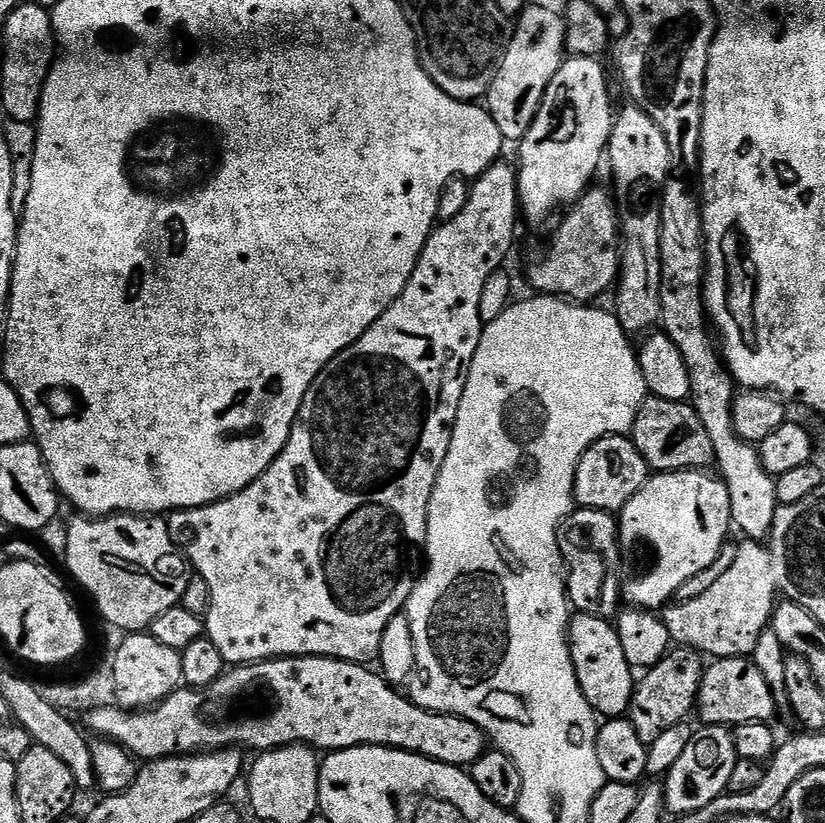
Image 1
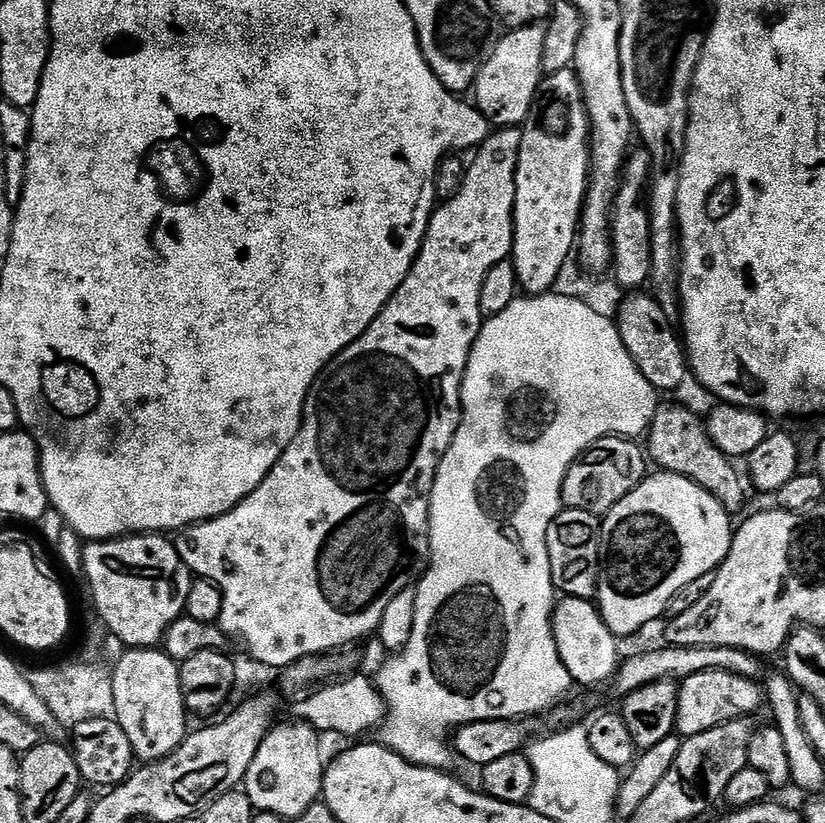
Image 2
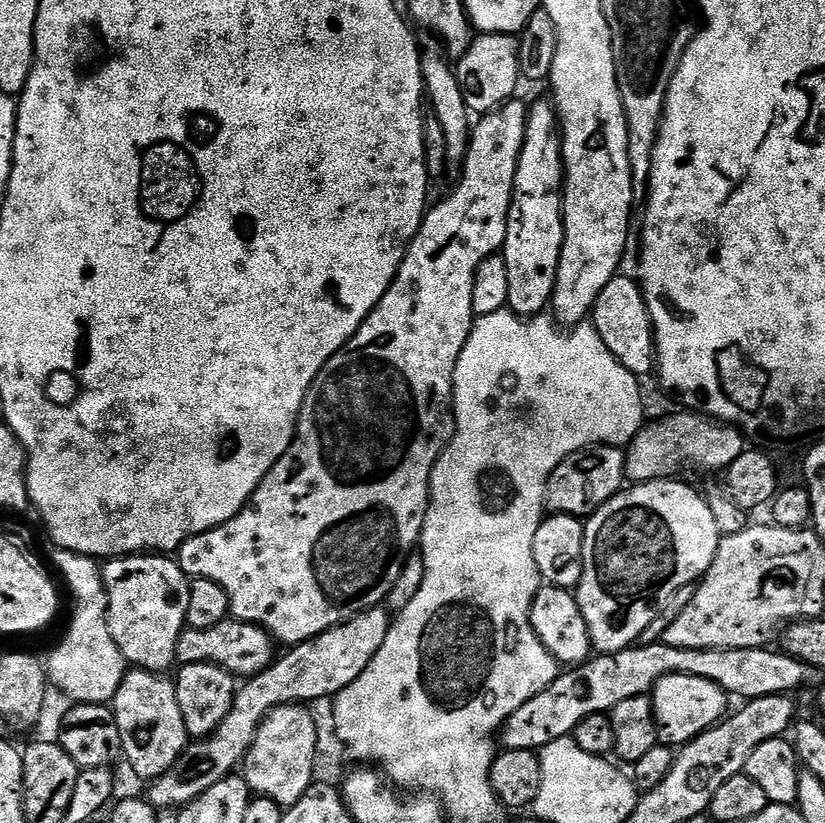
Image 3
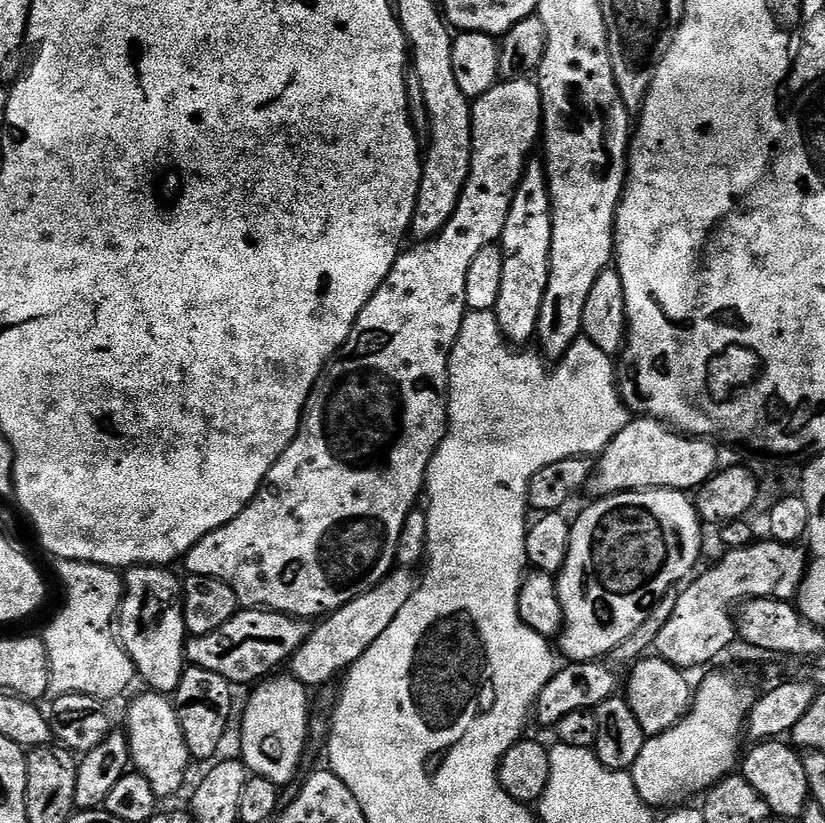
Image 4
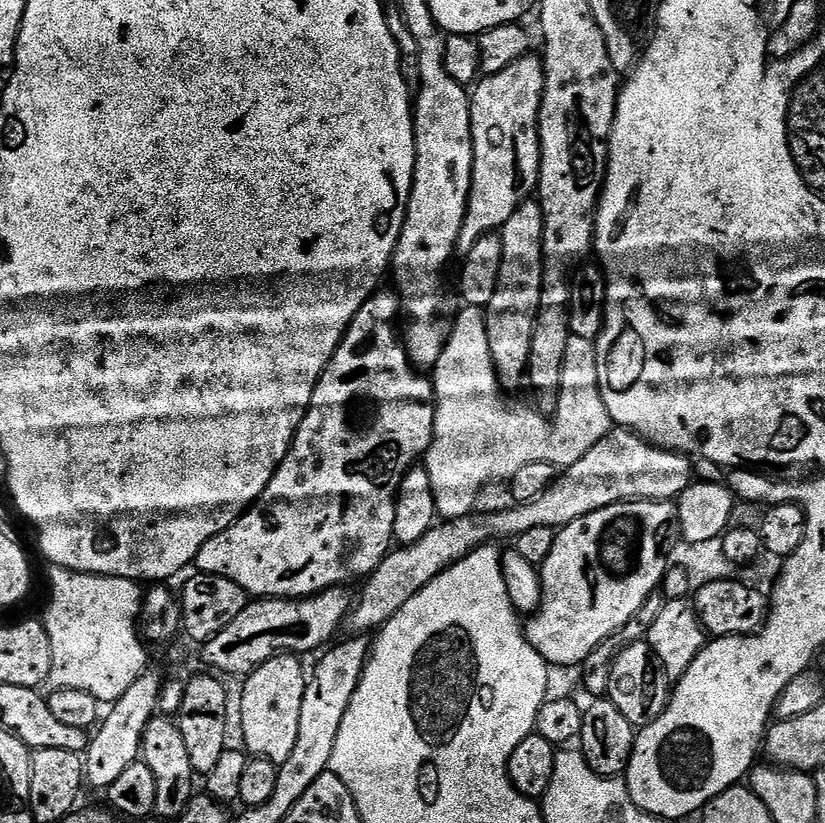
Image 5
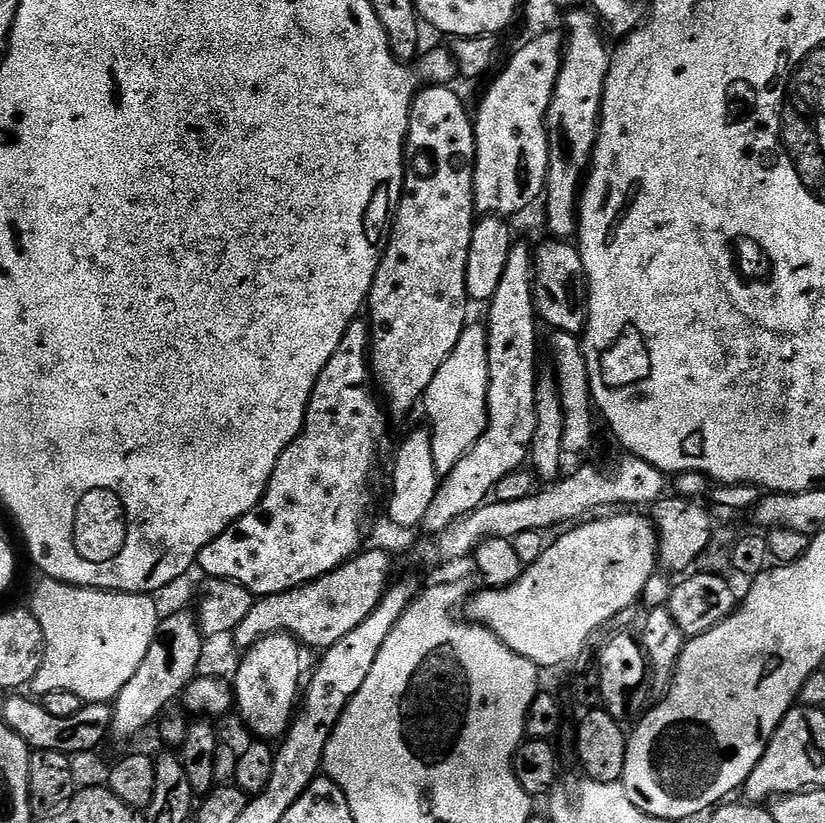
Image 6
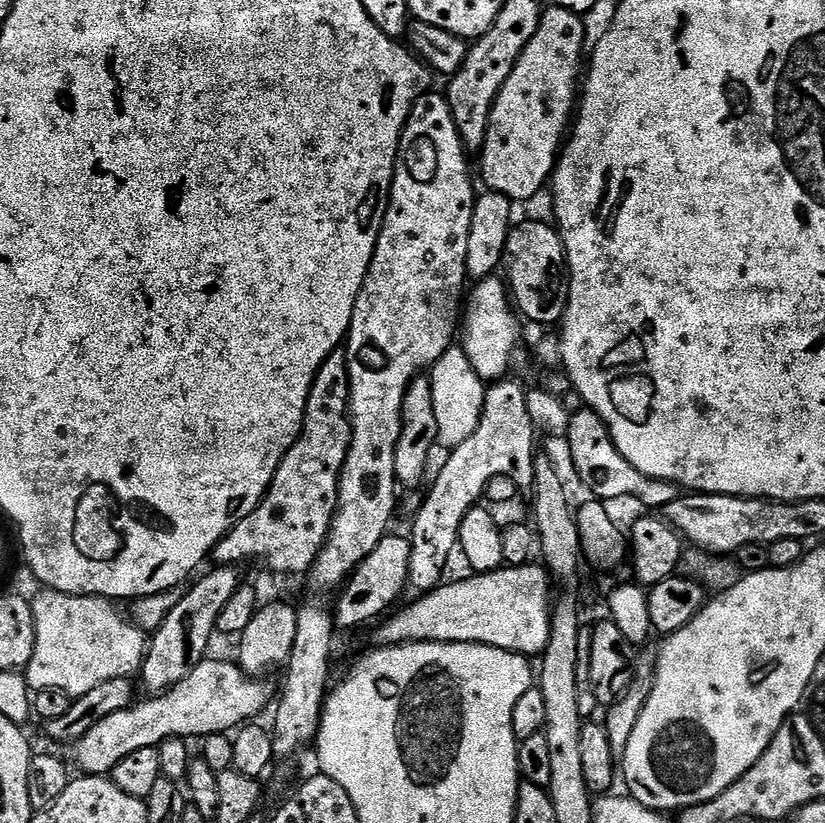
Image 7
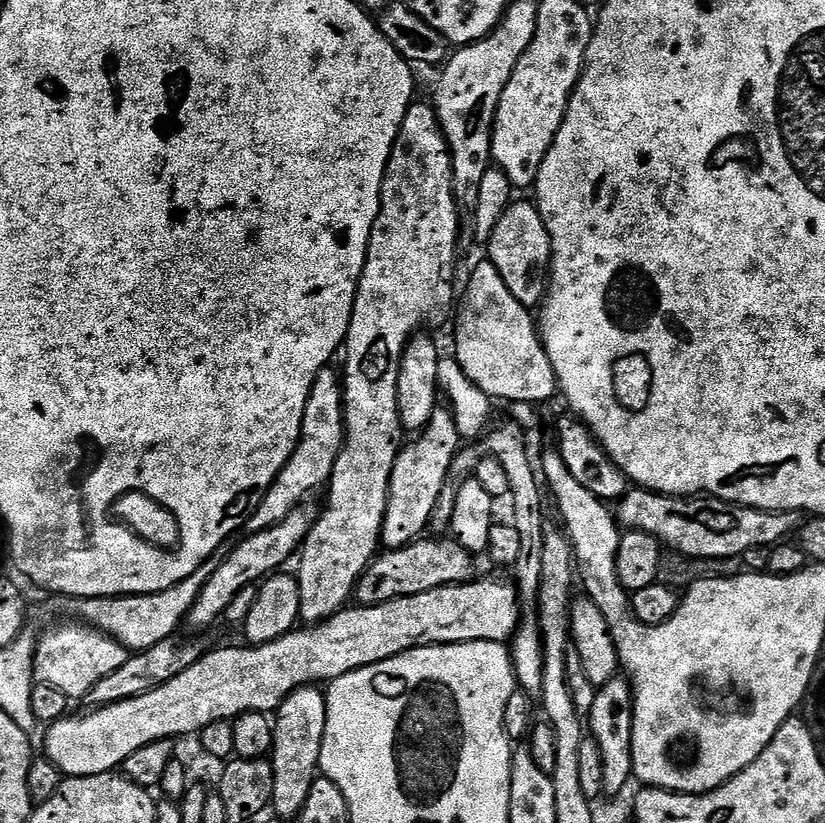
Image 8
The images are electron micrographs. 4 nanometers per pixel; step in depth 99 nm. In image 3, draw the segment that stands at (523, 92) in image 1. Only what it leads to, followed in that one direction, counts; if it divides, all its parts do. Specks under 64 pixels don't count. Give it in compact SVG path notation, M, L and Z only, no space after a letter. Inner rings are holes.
M477 35L466 54L455 63L454 71L469 109L476 114L492 112L517 95L516 87L522 81L519 39L516 36Z

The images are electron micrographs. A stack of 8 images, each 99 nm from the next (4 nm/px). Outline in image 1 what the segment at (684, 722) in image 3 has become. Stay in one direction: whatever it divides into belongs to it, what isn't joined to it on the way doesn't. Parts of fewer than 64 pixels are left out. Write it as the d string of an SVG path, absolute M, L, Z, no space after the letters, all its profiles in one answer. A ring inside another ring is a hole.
M731 656L725 660L713 659L705 667L698 697L698 716L708 726L735 726L746 722L768 722L778 709L770 686L752 658Z

